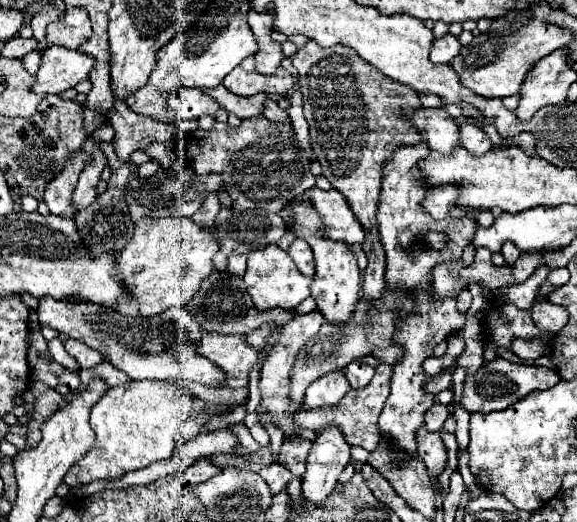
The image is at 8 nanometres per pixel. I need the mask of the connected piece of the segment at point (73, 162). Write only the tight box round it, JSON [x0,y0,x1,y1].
[43,151,91,219]

